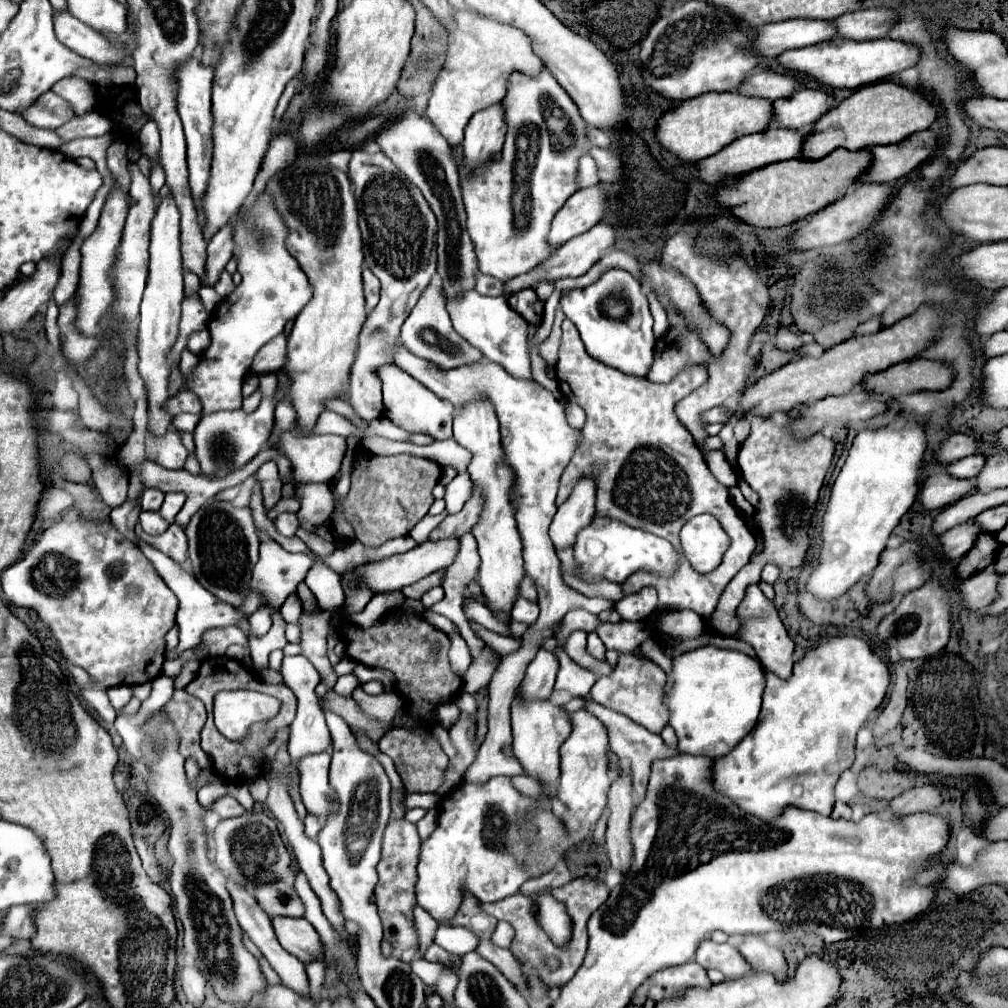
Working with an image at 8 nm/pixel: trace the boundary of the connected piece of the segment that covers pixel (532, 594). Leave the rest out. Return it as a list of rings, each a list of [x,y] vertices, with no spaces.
[[[525,576],[519,586],[519,595],[531,601],[538,600],[538,592],[533,580],[529,576]]]

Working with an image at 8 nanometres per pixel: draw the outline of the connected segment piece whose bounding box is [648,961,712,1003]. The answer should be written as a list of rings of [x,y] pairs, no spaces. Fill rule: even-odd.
[[[688,961],[684,965],[676,965],[676,967],[664,967],[660,971],[656,971],[650,977],[650,991],[648,997],[658,1003],[662,999],[670,999],[670,997],[680,997],[684,995],[686,989],[690,987],[710,987],[710,979],[706,975],[704,967],[698,967],[698,963]]]

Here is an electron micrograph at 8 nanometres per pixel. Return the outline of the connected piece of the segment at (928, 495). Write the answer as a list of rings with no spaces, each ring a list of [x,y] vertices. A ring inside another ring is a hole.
[[[936,473],[922,481],[920,491],[918,491],[918,501],[928,511],[942,509],[942,507],[962,499],[972,489],[972,485],[974,485],[974,481],[954,479],[948,473]]]

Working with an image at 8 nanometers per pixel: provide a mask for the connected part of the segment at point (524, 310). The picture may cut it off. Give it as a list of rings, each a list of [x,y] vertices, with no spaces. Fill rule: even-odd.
[[[524,289],[524,291],[518,291],[514,295],[508,297],[508,305],[518,311],[518,315],[522,315],[528,323],[532,323],[534,327],[538,327],[540,319],[538,319],[538,313],[542,313],[544,309],[544,301],[538,299],[536,291],[534,289]]]

